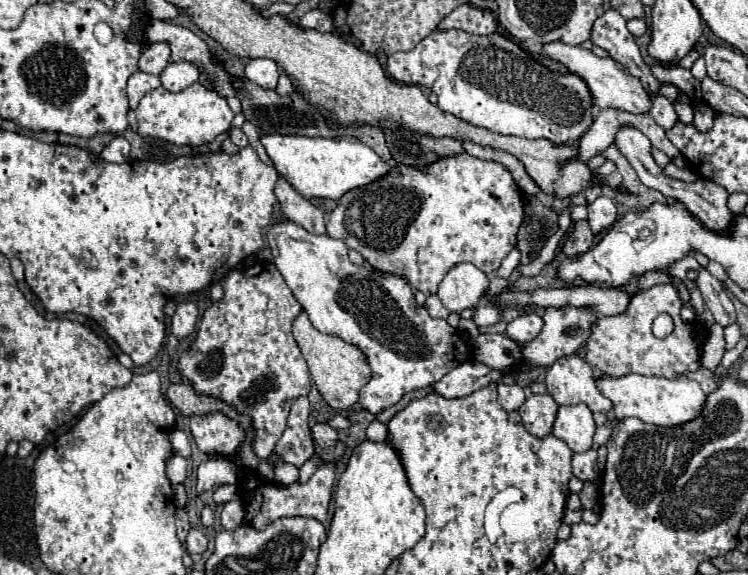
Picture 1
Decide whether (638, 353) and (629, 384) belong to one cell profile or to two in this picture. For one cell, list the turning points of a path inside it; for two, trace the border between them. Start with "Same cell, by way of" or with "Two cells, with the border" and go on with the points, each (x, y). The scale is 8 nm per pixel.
Two cells, with the border (600, 375), (621, 377), (625, 376), (625, 374), (635, 373), (642, 374), (643, 376), (656, 376), (670, 379), (677, 378), (677, 376), (685, 375)

